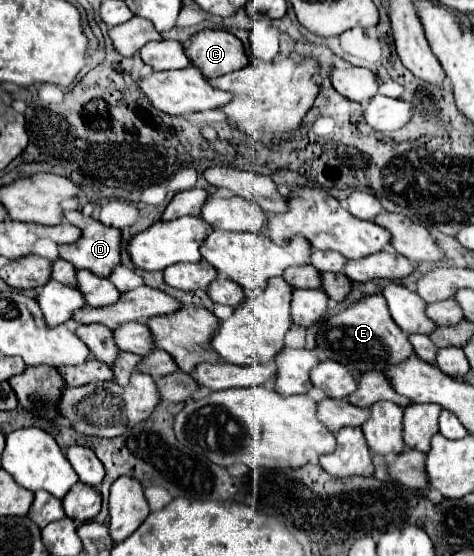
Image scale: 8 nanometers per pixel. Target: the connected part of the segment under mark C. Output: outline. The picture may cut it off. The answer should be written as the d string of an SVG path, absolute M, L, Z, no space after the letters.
M217 29L195 33L191 37L191 47L187 47L185 53L191 65L197 67L207 79L221 77L249 65L243 43L235 35Z

